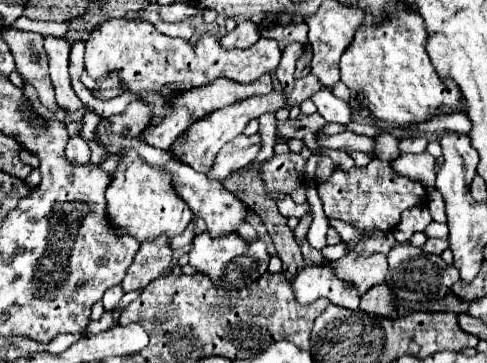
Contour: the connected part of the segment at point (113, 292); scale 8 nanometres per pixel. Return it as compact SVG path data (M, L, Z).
M116 285L116 287L108 289L108 291L104 293L104 299L102 299L104 309L116 309L116 307L118 307L118 303L120 303L120 299L122 299L122 295L124 295L124 291L122 291L122 287L120 287L120 285Z

